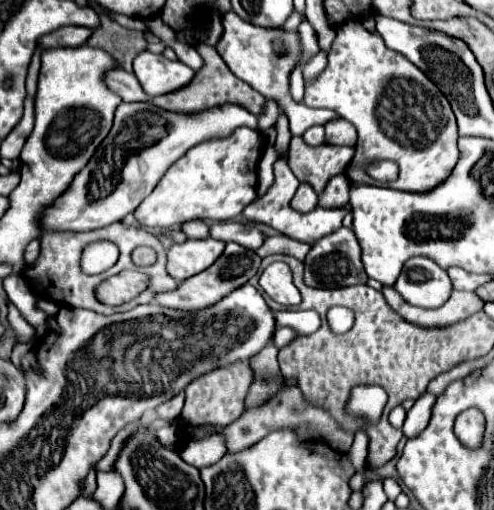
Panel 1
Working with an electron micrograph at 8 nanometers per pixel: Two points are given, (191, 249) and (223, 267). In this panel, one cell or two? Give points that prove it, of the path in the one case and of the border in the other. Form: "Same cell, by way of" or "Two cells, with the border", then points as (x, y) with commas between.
Two cells, with the border (179, 283), (208, 269), (218, 260), (221, 253), (224, 253), (226, 243)

